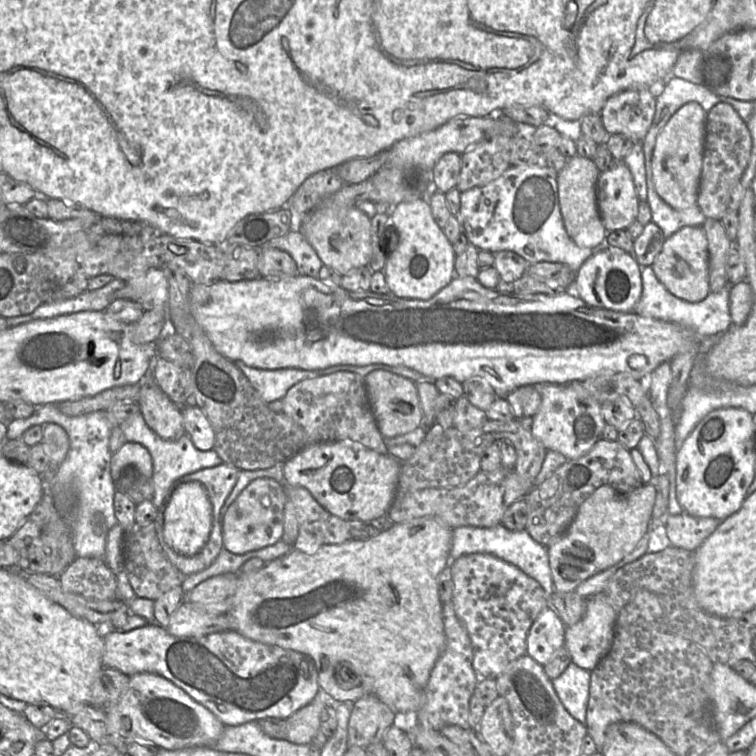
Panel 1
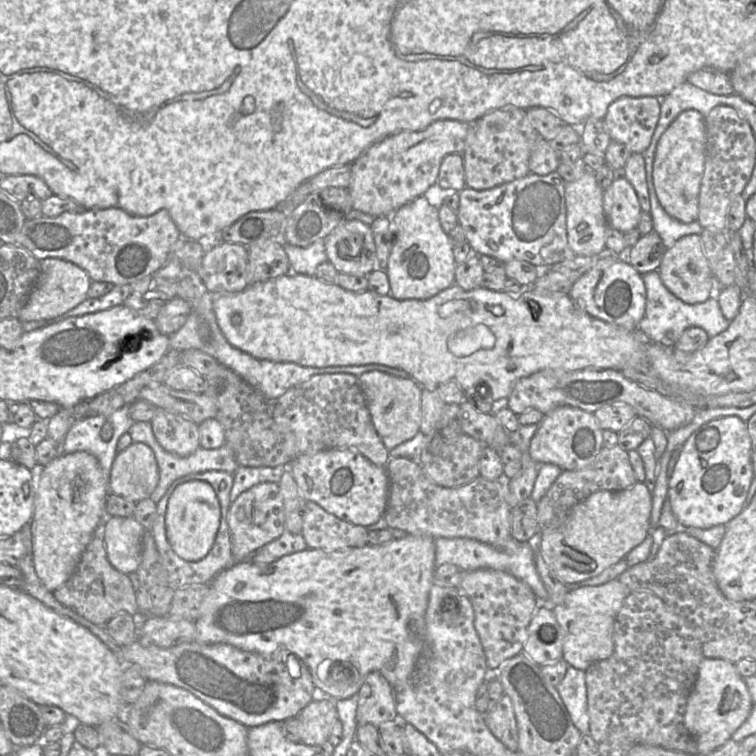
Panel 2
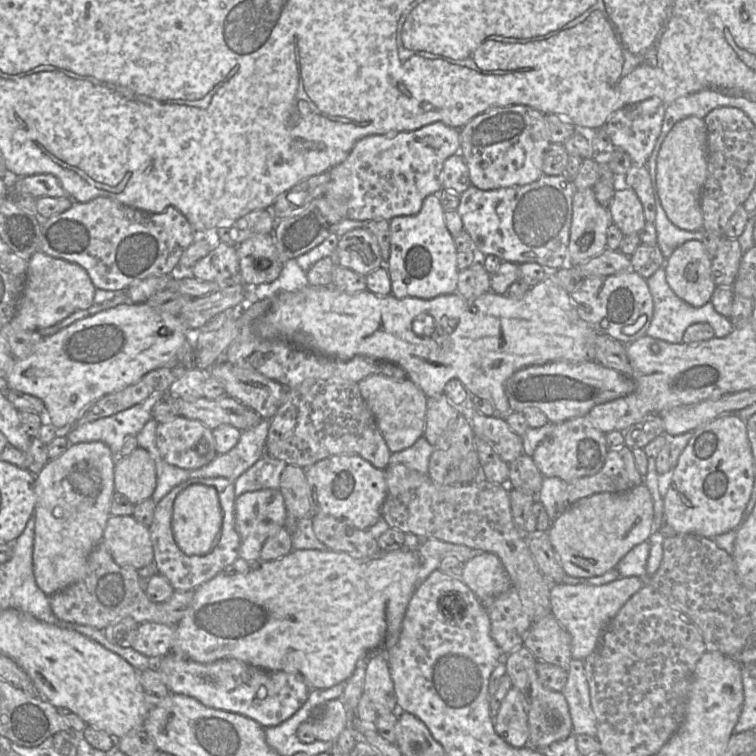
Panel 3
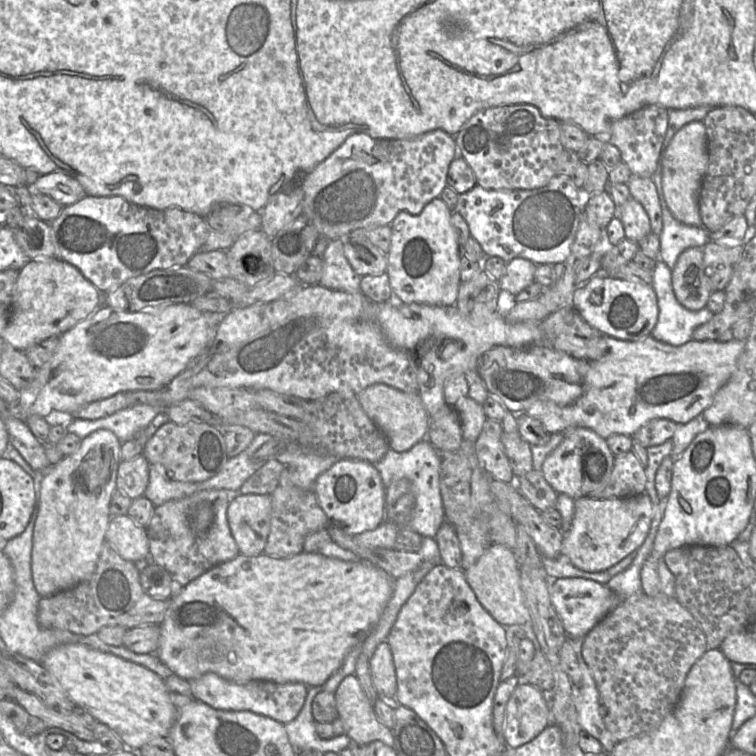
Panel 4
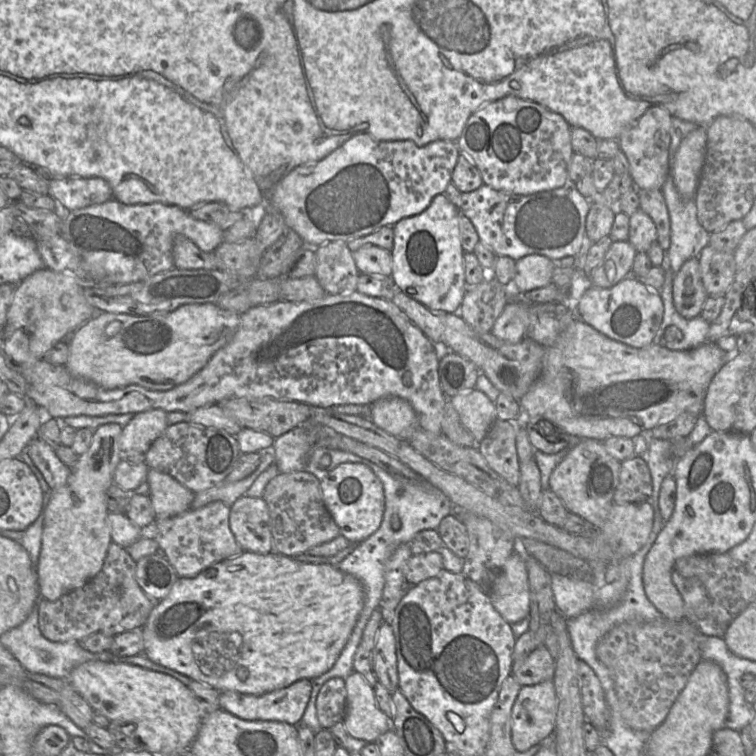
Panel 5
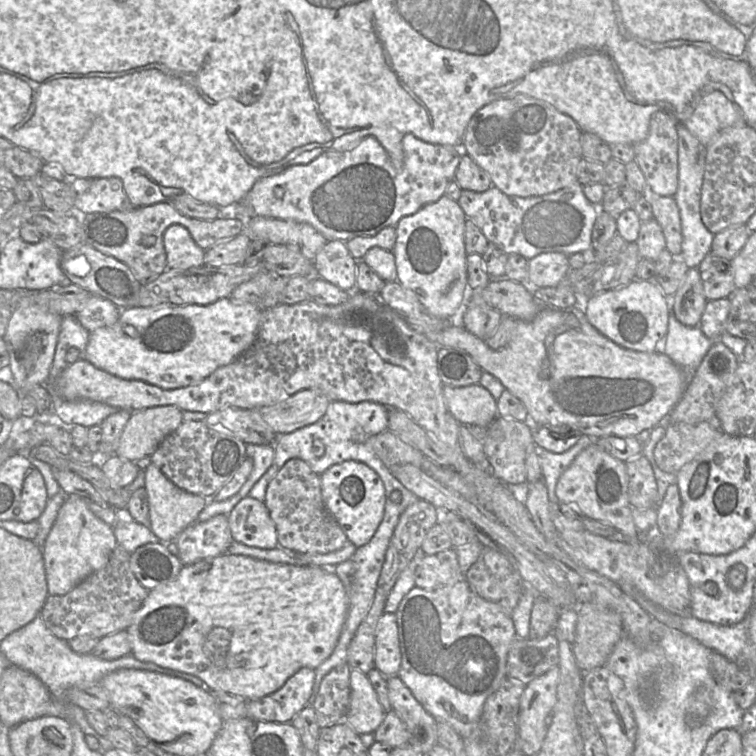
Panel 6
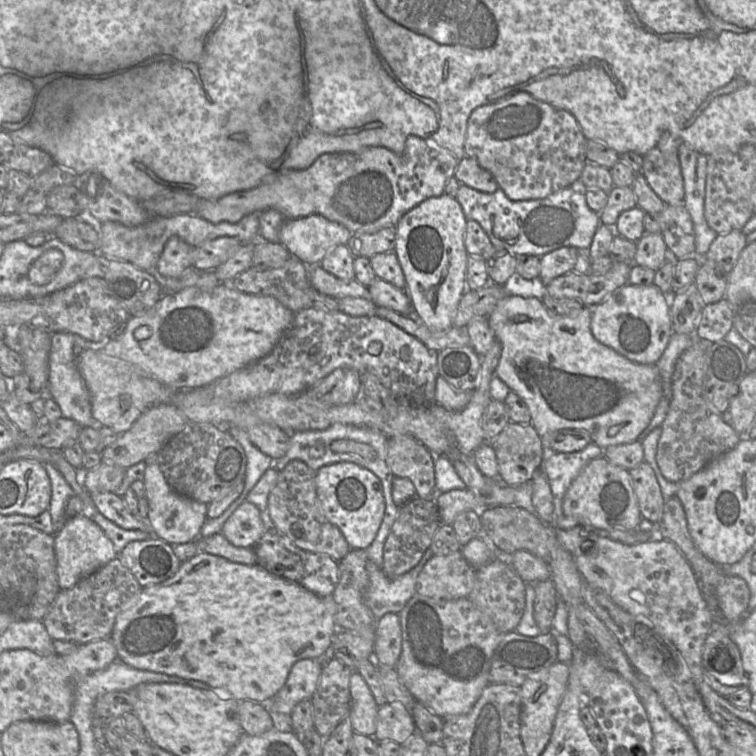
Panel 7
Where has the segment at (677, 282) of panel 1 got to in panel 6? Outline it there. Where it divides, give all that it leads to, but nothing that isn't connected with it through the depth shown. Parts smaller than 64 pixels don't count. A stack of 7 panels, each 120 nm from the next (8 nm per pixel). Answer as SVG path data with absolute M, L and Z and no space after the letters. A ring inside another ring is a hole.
M689 268L674 295L674 312L677 320L688 327L699 326L707 298L697 268Z

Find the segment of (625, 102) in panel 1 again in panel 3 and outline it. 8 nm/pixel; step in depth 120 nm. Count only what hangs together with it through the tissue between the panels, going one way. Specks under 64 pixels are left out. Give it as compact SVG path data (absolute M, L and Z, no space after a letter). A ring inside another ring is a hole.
M648 98L630 103L611 114L604 129L614 146L623 149L630 156L632 164L646 165L660 135L665 110L666 104L659 98Z

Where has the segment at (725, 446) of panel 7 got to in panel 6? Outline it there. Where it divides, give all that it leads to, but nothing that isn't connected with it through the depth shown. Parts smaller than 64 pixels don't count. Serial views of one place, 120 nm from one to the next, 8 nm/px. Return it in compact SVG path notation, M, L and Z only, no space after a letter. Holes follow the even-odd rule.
M707 421L669 423L664 436L655 446L655 462L663 472L677 473L723 434L722 430L713 428Z

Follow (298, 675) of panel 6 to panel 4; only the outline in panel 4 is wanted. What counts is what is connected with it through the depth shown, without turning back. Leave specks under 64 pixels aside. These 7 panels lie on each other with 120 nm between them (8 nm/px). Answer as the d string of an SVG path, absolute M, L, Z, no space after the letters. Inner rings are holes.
M212 672L188 681L190 682L194 700L206 703L219 710L250 711L270 717L284 725L297 717L304 705L308 691L305 684L298 682L280 684L266 680L254 680L238 684Z

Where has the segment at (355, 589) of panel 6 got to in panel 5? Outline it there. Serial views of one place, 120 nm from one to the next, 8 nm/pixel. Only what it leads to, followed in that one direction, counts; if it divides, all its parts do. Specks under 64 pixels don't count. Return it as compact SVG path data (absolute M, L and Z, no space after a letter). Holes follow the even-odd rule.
M386 506L384 510L383 519L380 527L371 534L366 540L358 543L354 550L349 554L337 567L343 572L354 576L362 585L364 590L364 606L358 617L358 620L355 624L355 627L345 645L343 650L341 651L339 657L337 658L333 667L320 675L317 678L311 680L312 682L312 691L310 700L306 707L306 710L303 714L301 722L299 725L306 726L310 728L315 735L321 731L323 728L321 727L316 713L316 699L317 695L323 686L323 684L331 678L341 677L346 678L353 669L353 661L354 656L361 641L364 629L371 617L372 612L380 608L380 604L382 601L382 593L384 589L384 565L387 558L393 553L393 551L400 545L401 543L398 539L395 539L394 535L397 534L398 530L393 530L391 527L391 520L389 516L387 516Z

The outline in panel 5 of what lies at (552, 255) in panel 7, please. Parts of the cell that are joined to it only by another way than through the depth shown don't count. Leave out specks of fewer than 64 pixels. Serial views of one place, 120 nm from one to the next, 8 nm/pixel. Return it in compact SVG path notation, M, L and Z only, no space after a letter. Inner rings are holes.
M532 254L516 261L516 274L511 288L526 293L547 286L552 281L555 262L546 256Z

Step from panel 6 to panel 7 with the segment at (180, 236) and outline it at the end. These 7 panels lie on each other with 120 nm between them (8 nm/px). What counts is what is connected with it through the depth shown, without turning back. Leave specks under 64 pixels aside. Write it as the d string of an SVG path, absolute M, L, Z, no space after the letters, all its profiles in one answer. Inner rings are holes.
M172 236L164 246L154 273L160 277L178 278L192 268L192 250L193 247L182 239Z

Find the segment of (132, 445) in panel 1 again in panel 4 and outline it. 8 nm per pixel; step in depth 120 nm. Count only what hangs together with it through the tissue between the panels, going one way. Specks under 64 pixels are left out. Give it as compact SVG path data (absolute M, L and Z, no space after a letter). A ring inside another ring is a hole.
M143 454L122 460L118 467L116 487L132 500L144 496L149 482L150 463Z

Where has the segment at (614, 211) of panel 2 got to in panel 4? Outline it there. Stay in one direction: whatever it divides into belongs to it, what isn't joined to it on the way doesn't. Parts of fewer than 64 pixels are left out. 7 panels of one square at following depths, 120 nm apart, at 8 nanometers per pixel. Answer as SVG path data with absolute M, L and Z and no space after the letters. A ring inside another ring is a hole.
M629 198L617 208L616 215L622 222L625 238L639 242L651 232L650 220L641 203Z

